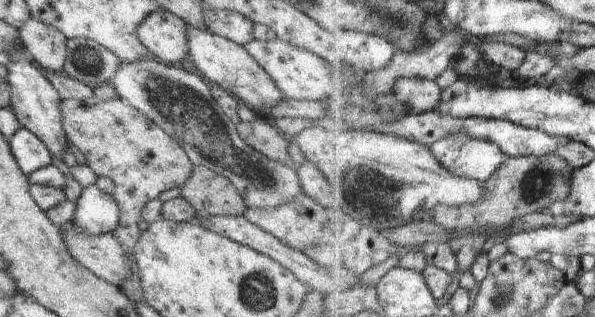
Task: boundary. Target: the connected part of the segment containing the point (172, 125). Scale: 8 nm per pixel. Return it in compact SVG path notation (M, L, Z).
M150 57L132 63L122 62L109 84L121 99L136 108L157 126L160 126L161 130L164 130L175 142L178 142L193 165L206 166L213 172L228 178L241 195L247 209L249 207L272 209L289 202L292 198L295 198L295 195L303 193L295 168L267 158L264 154L251 148L239 136L236 125L231 122L231 119L215 102L203 76L200 77L195 73L187 72Z

